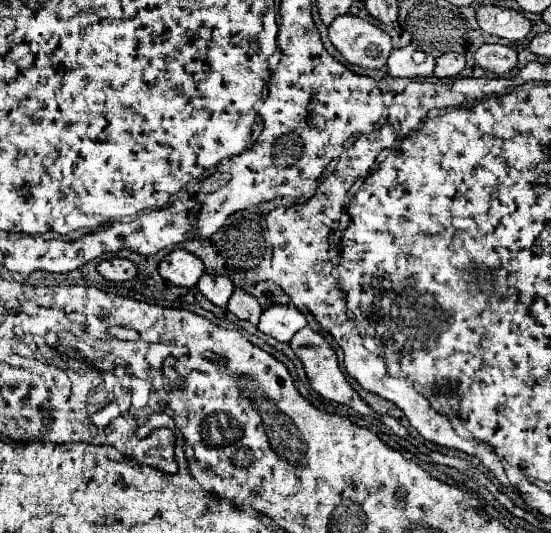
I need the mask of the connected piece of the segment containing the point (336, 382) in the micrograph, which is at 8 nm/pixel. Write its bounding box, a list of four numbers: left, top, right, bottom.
[289,327,377,417]

